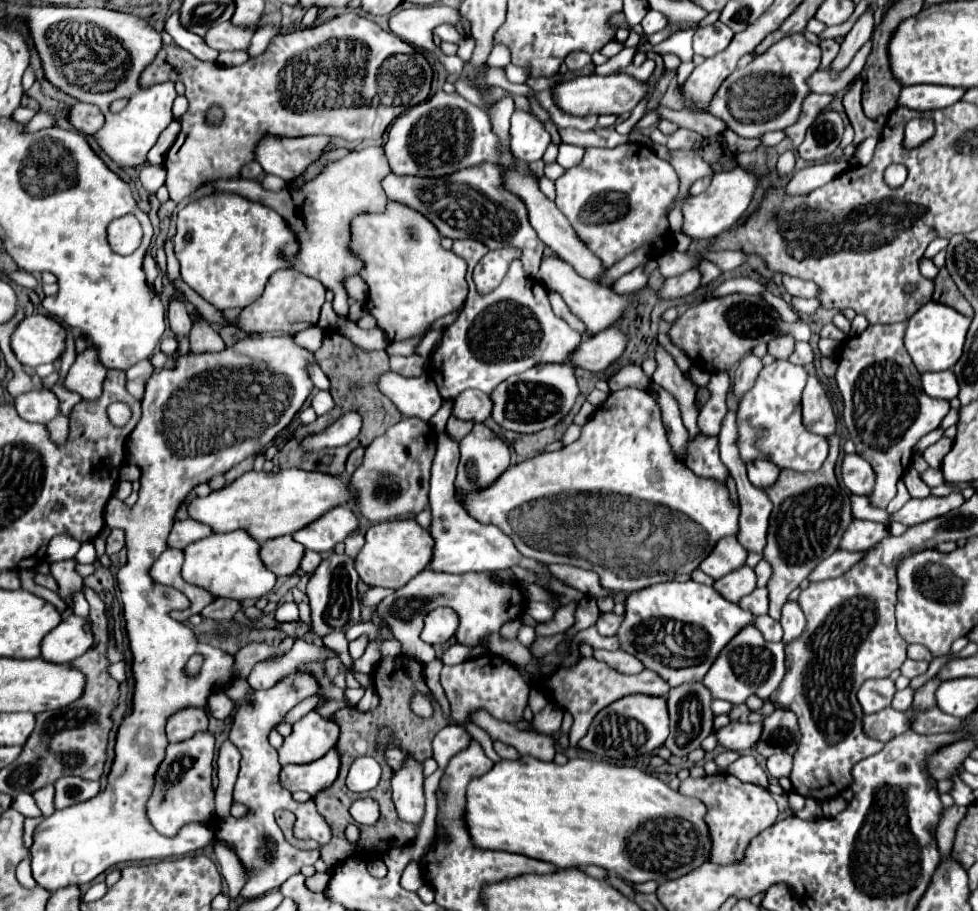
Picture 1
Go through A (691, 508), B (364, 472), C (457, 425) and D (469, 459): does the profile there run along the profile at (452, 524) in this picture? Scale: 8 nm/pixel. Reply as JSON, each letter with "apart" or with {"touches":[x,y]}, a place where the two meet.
{"A":{"touches":[490,523]},"B":{"touches":[431,468]},"C":{"touches":[451,436]},"D":{"touches":[457,465]}}

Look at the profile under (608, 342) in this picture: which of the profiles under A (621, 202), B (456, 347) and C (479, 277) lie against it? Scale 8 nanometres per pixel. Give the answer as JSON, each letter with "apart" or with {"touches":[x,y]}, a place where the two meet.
{"A":"apart","B":{"touches":[573,352]},"C":"apart"}

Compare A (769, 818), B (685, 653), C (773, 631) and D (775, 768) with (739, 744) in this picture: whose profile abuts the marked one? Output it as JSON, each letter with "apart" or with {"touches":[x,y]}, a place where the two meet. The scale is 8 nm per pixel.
{"A":"apart","B":"apart","C":"apart","D":"apart"}

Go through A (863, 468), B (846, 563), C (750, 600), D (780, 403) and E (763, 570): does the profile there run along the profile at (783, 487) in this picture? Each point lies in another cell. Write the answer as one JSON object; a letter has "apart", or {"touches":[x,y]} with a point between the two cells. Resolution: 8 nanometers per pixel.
{"A":{"touches":[846,487]},"B":{"touches":[822,560]},"C":{"touches":[768,599]},"D":{"touches":[815,470]},"E":{"touches":[772,570]}}

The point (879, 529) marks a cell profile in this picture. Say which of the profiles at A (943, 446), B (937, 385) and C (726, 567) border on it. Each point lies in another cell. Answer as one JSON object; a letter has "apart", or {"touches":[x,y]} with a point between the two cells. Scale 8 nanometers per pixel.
{"A":"apart","B":"apart","C":"apart"}

